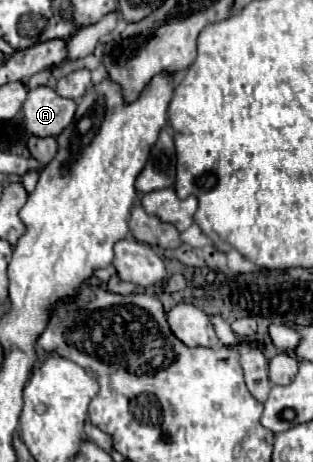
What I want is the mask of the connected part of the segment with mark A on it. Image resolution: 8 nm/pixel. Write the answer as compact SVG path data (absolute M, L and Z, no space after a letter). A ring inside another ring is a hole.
M47 86L29 90L29 96L23 104L25 128L39 138L59 136L61 130L65 130L65 126L69 126L73 120L73 114L75 102L61 98L53 88Z

